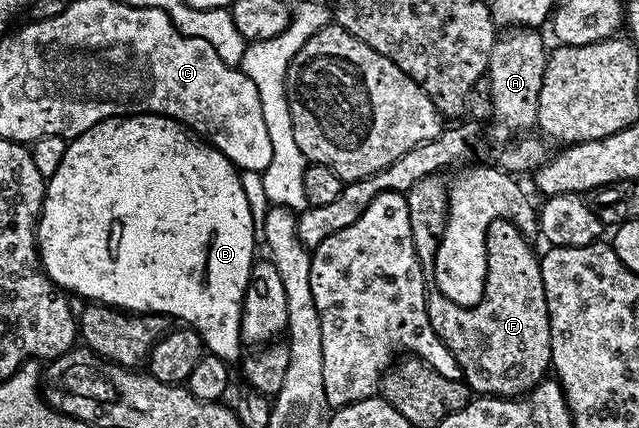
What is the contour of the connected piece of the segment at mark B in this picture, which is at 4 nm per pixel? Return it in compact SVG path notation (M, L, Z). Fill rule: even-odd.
M125 114L118 118L107 118L71 139L65 146L68 147L65 148L56 171L47 179L44 206L36 223L36 249L40 251L40 264L48 274L48 279L69 295L77 294L80 298L88 298L84 300L92 304L115 306L118 310L137 314L162 314L172 320L181 318L184 321L181 323L200 333L207 353L218 356L229 364L239 363L242 358L240 304L248 287L256 242L258 246L258 230L257 227L256 230L252 227L252 206L240 183L241 171L232 165L232 161L222 151L164 114Z

